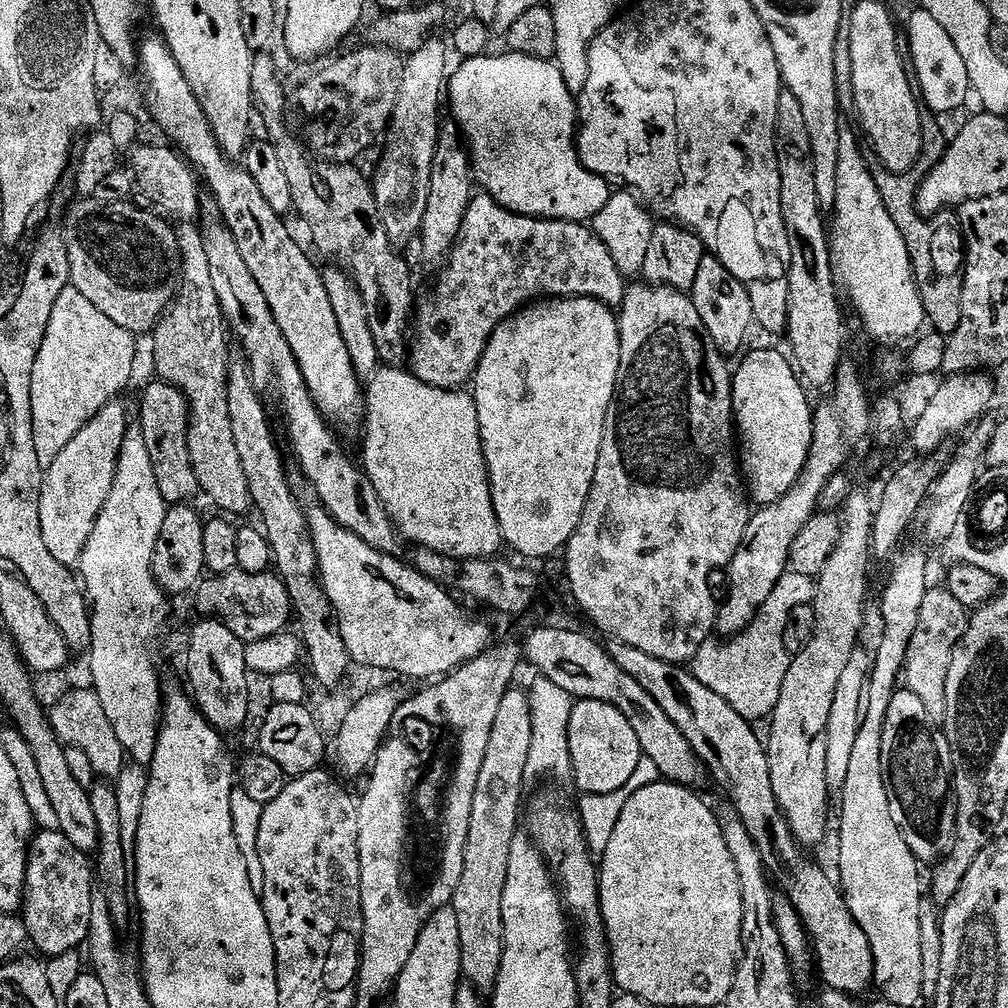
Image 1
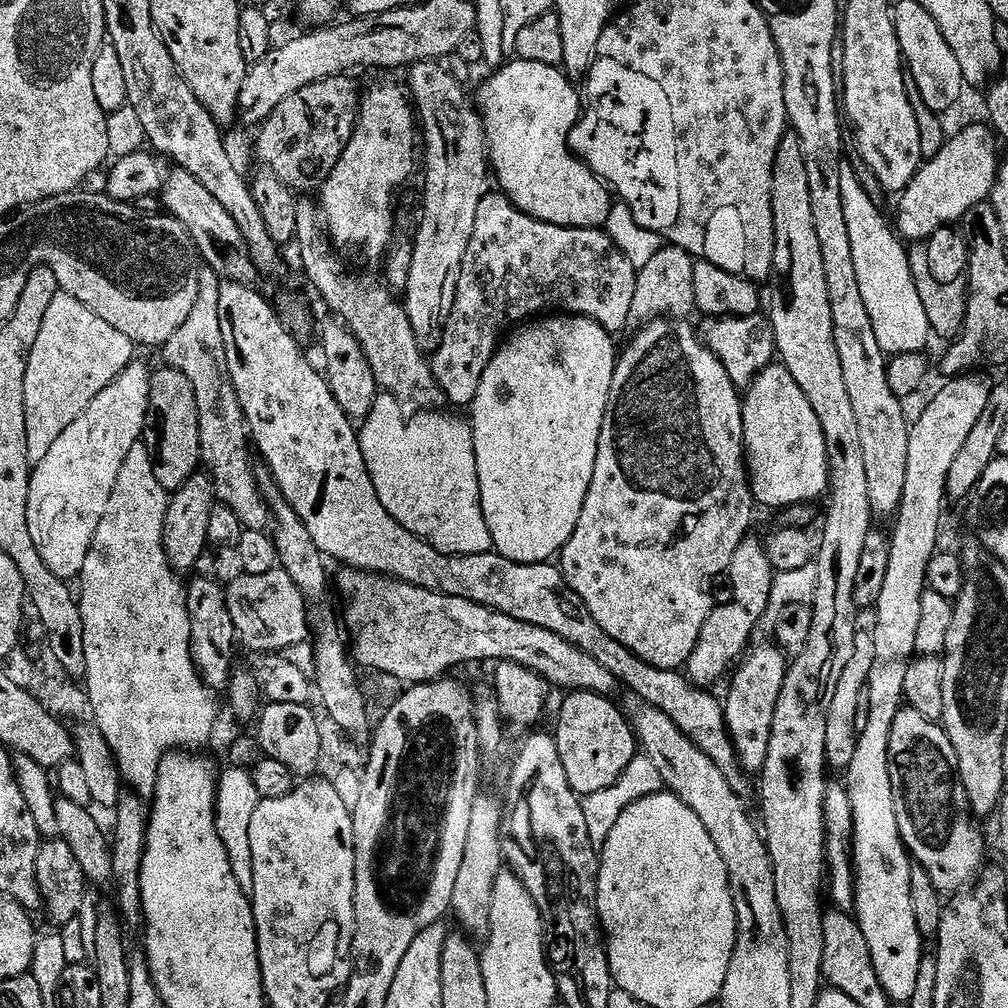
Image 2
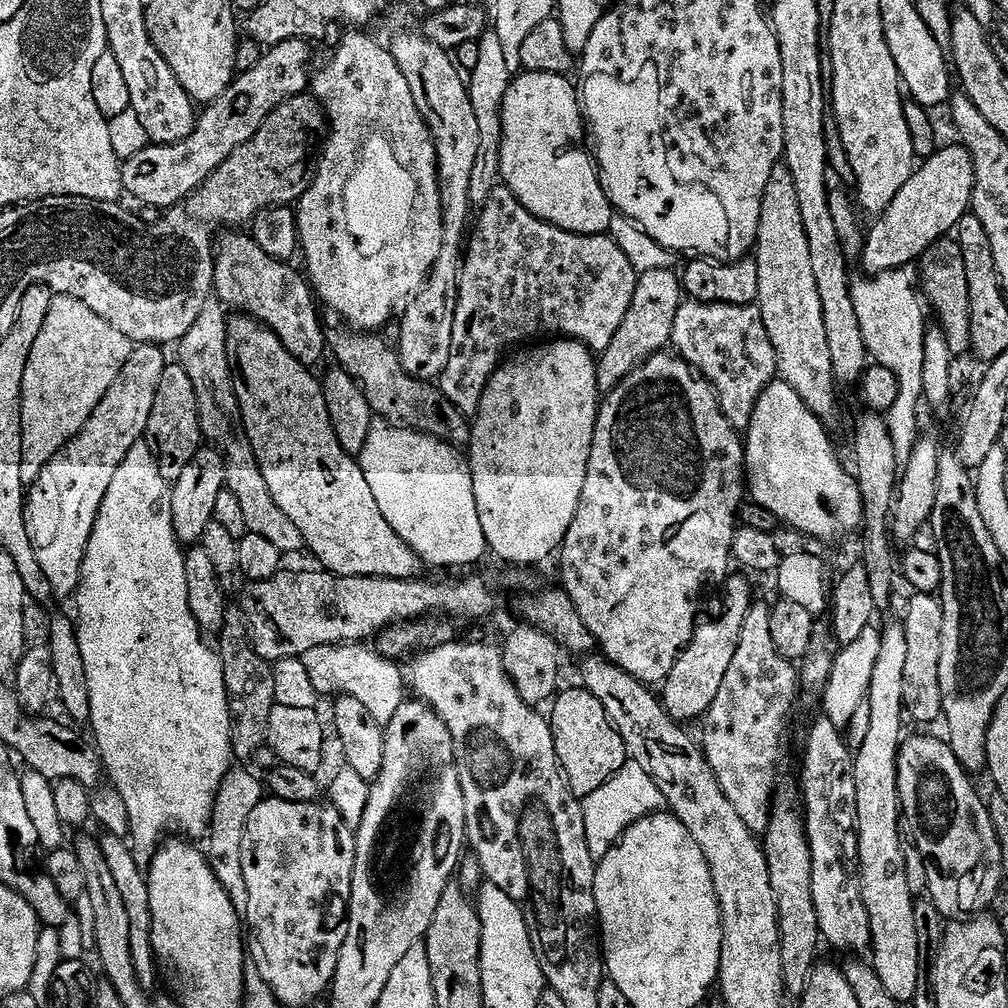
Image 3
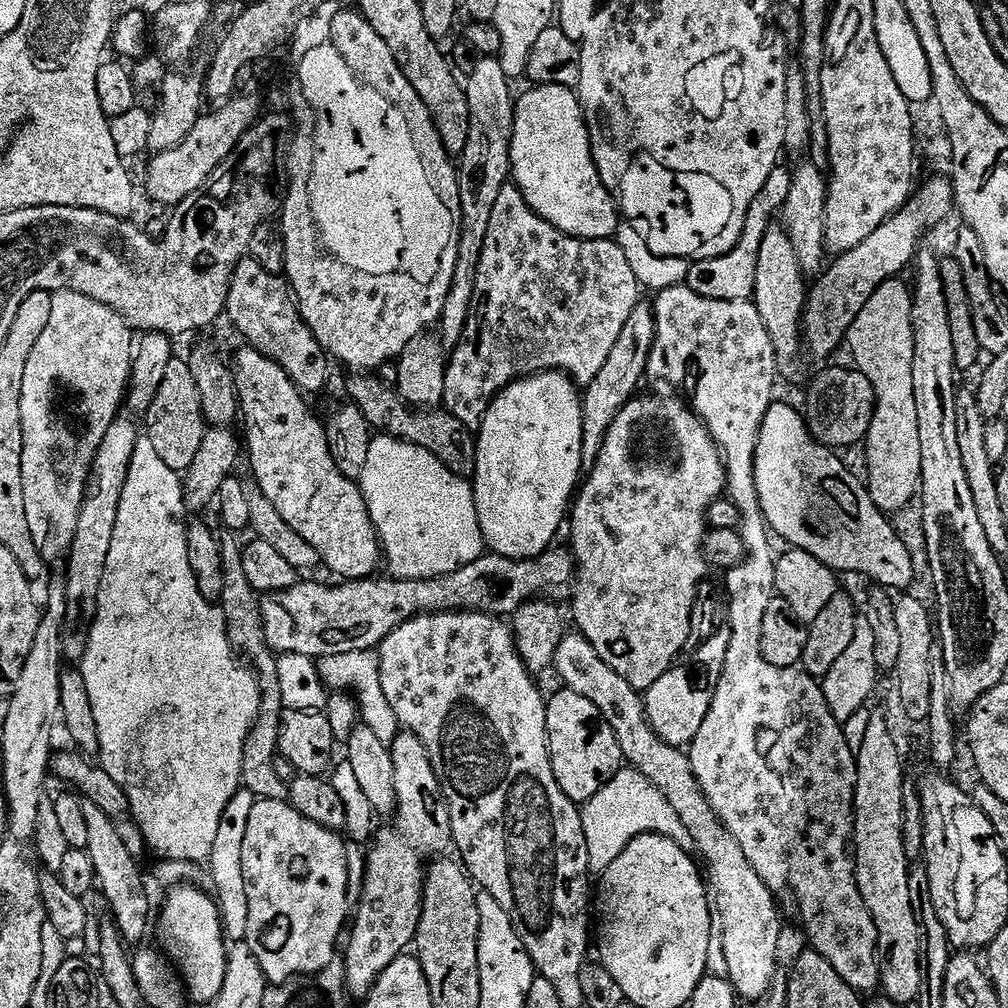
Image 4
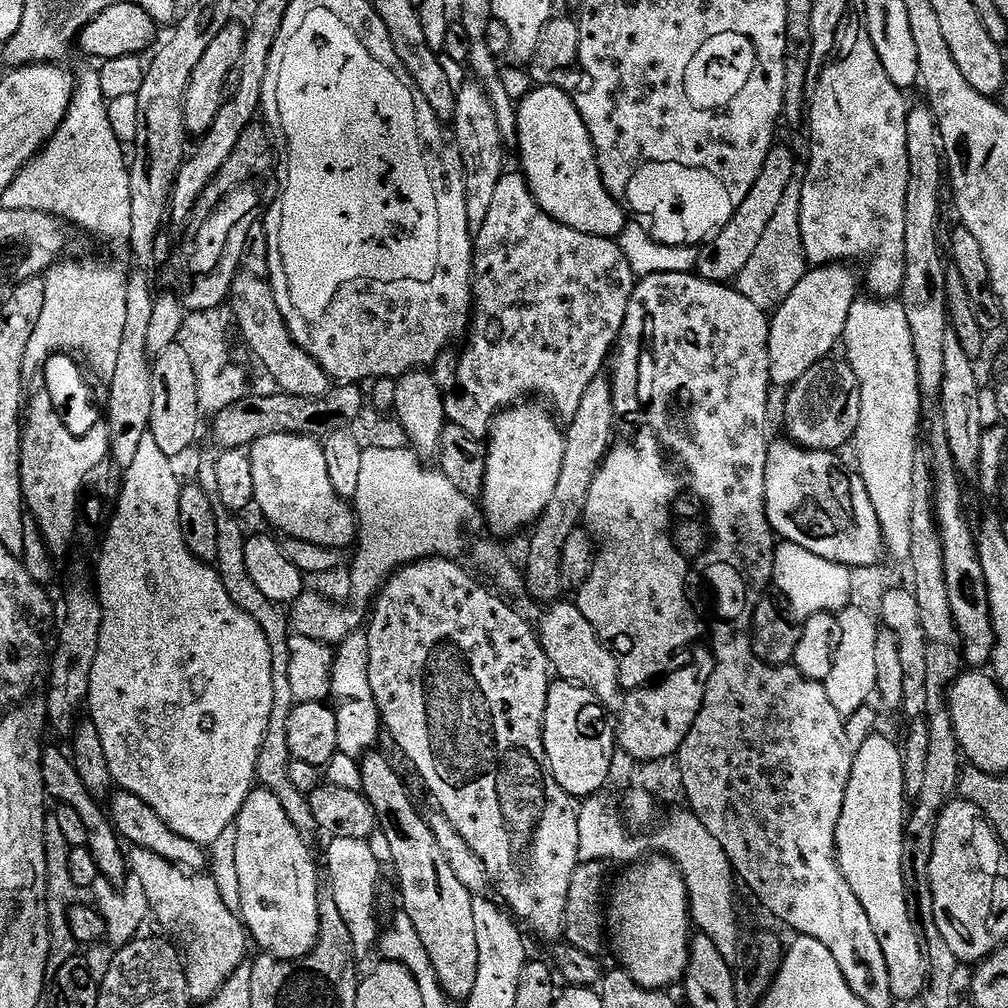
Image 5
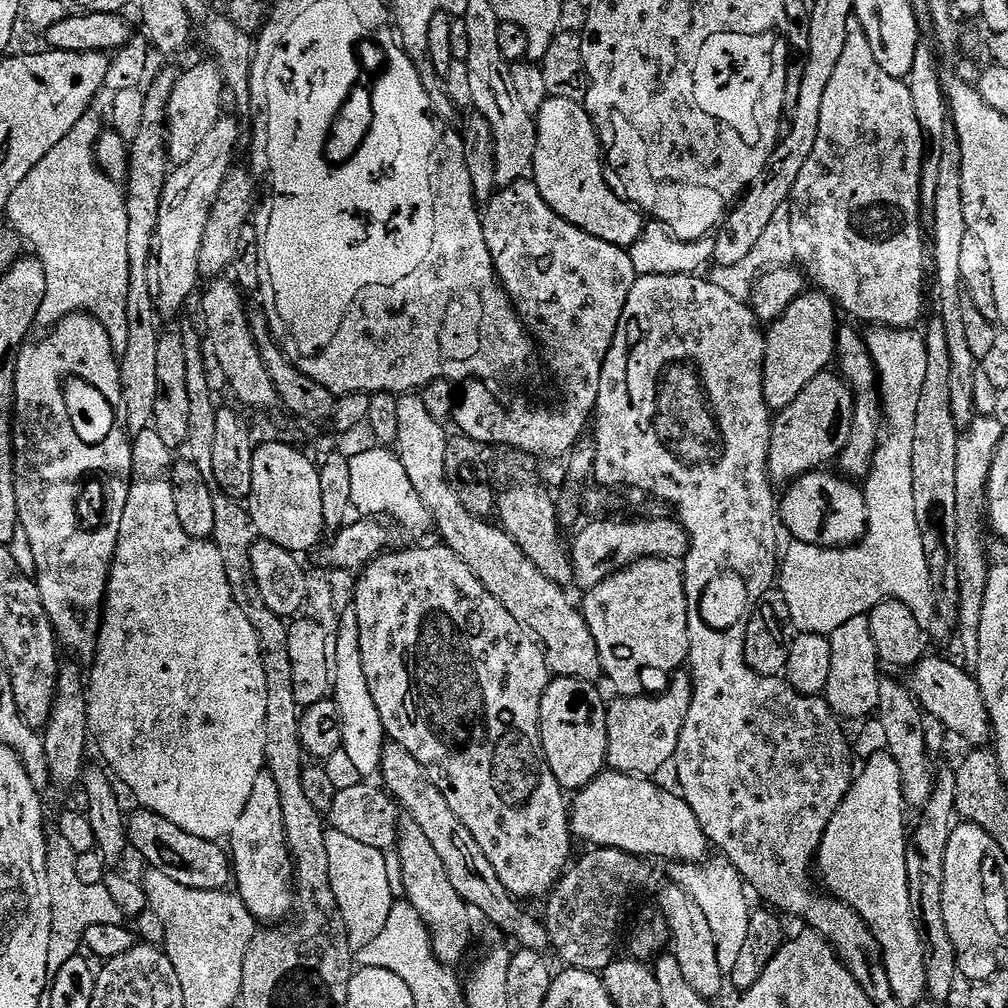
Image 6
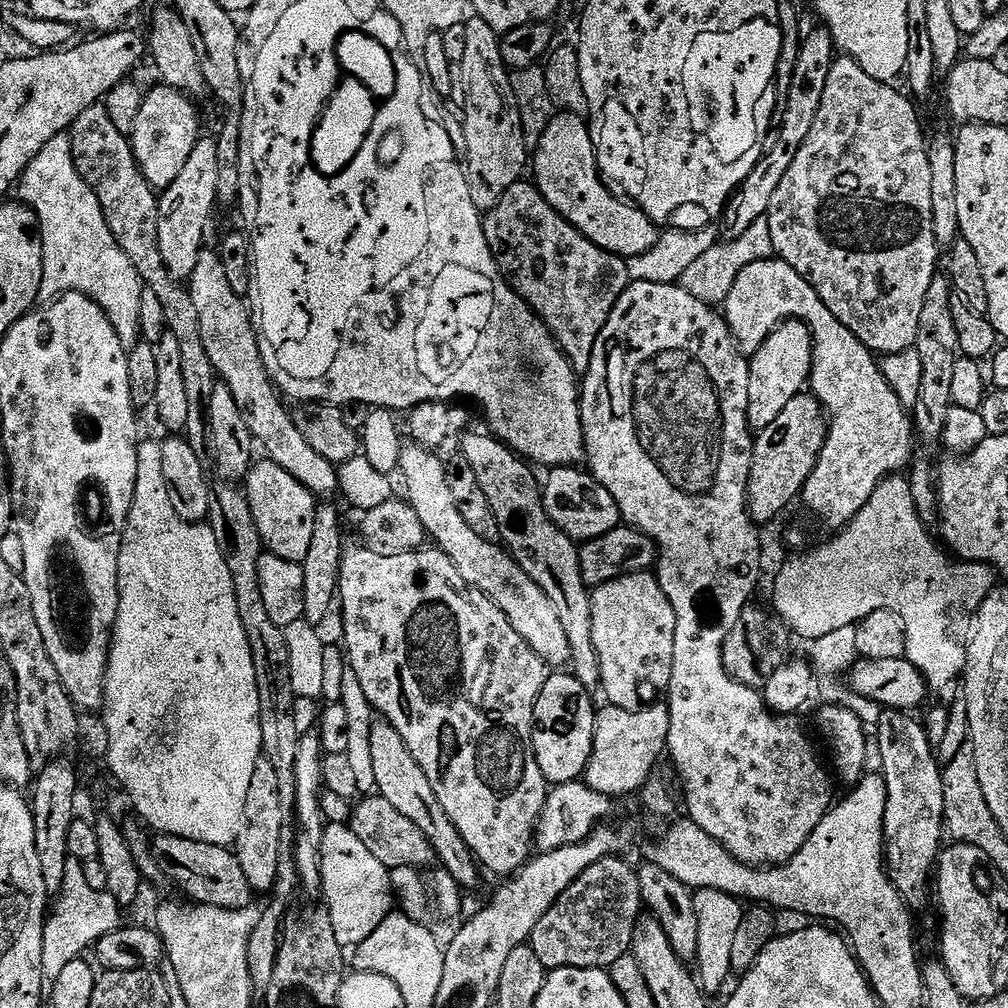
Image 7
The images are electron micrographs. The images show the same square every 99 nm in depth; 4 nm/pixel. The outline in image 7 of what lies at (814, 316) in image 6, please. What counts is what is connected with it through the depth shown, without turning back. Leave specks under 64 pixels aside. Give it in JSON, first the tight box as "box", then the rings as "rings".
{"box":[748,320,812,434],"rings":[[[786,320],[768,335],[758,351],[751,353],[748,427],[758,434],[782,414],[790,398],[801,395],[812,378],[812,335],[802,320]]]}

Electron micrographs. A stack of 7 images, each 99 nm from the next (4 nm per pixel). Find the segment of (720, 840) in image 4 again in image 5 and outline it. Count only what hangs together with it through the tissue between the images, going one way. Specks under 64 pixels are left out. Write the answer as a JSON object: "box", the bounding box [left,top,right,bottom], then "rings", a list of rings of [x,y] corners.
{"box":[538,602,626,709],"rings":[[[556,602],[545,607],[540,616],[540,628],[538,624],[538,639],[544,647],[544,653],[548,655],[551,671],[559,679],[569,680],[572,684],[593,692],[605,709],[619,709],[626,692],[620,687],[618,666],[611,652],[598,638],[594,626],[586,622],[586,614],[582,614],[579,606],[574,602],[564,603]]]}

